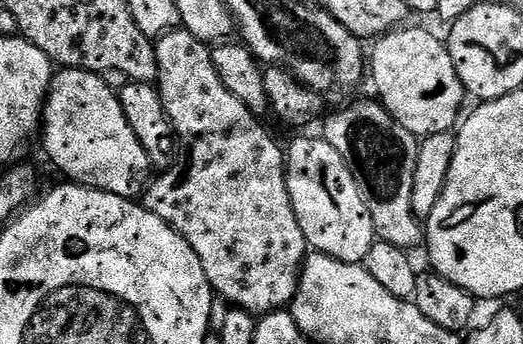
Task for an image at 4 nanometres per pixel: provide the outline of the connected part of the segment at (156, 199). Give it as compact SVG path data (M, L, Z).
M183 28L170 30L169 33L156 39L155 56L157 57L157 90L161 93L161 103L167 112L169 122L173 126L176 141L185 145L185 154L189 157L189 163L185 170L169 170L166 174L161 174L152 179L143 191L143 204L159 220L163 220L172 230L179 232L191 248L195 248L195 256L199 256L199 264L203 264L203 272L207 272L207 280L213 285L214 295L223 298L230 307L245 310L254 316L264 316L271 314L275 310L285 310L292 303L297 295L297 286L301 281L301 267L307 257L307 243L303 236L303 228L299 228L299 220L295 220L295 208L291 208L291 196L287 192L287 180L285 179L285 150L271 135L265 131L265 126L258 115L253 114L239 100L239 96L231 96L227 84L219 80L219 72L215 72L213 63L213 51L206 43L199 41L191 32Z

